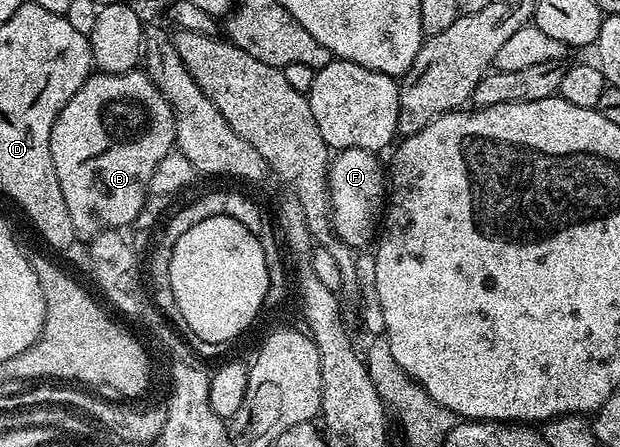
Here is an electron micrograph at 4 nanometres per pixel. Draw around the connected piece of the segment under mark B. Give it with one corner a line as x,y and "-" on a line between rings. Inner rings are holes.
136,67
127,73
92,72
87,81
81,83
81,87
77,87
73,99
69,99
69,103
65,103
65,107
61,107
51,132
53,167
57,171
57,183
61,183
61,195
65,195
65,207
69,207
69,219
73,219
76,238
83,239
84,237
84,239
90,239
107,229
122,230
124,228
123,225
133,224
138,219
139,212
142,211
147,197
149,198
151,176
153,171
157,171
157,163
161,163
161,159
165,159
165,155
172,152
175,148
175,116
171,110
171,105
165,99
165,95
161,95
161,91
155,86
153,79
146,71

